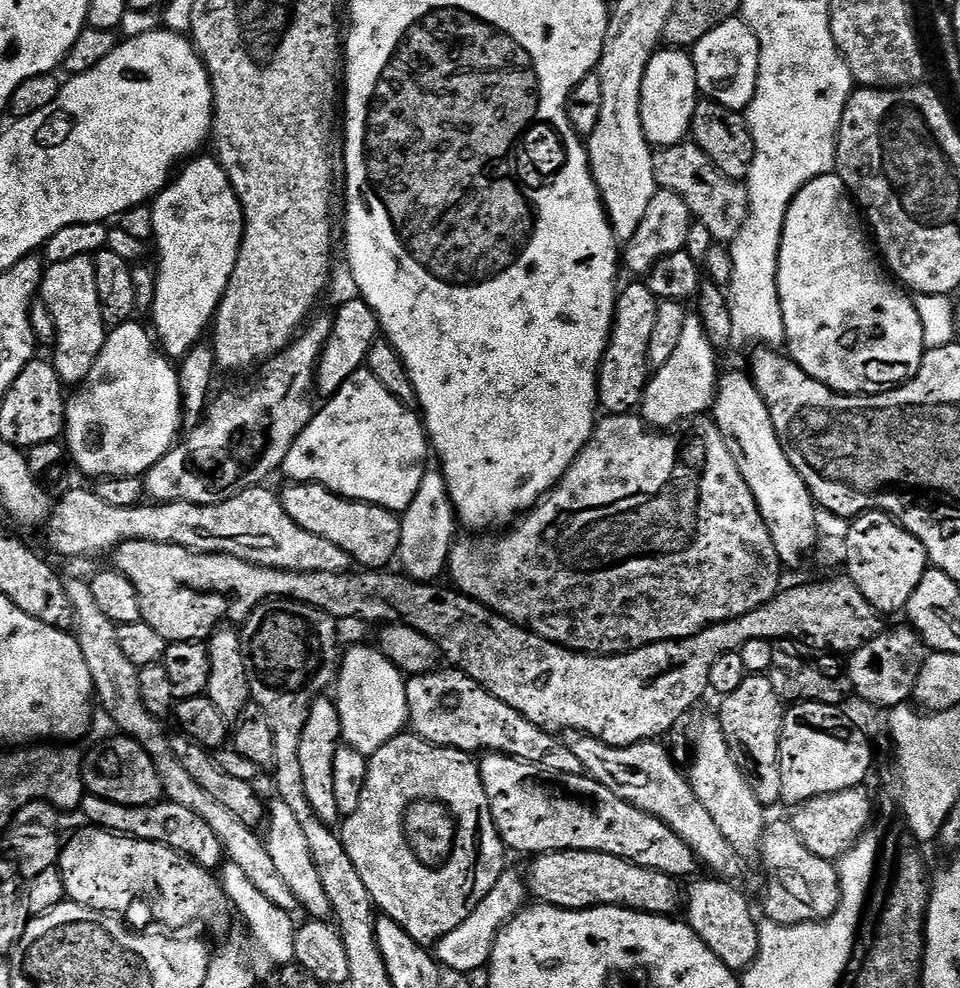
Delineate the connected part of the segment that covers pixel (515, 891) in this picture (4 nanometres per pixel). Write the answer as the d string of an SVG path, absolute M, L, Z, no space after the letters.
M506 870L498 878L494 890L490 890L490 894L478 902L474 914L470 914L470 918L466 918L458 930L450 930L450 934L436 941L434 955L437 961L447 971L448 968L452 972L476 972L479 968L481 971L492 957L492 943L496 941L497 934L525 907L524 896L526 900L526 884L521 873L519 876L512 870Z

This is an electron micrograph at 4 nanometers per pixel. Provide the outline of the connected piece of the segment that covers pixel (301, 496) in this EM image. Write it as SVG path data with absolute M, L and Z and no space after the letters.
M311 482L285 483L284 492L279 493L281 504L296 523L305 530L320 535L347 552L357 565L372 570L385 567L388 559L400 551L400 516L380 504L367 504L365 500L352 500L339 496L326 486Z

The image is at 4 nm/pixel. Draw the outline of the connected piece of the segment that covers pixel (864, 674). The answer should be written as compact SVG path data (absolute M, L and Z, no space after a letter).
M911 626L892 628L880 632L871 644L863 644L851 653L848 664L848 680L852 688L868 704L876 708L891 710L899 704L908 704L913 699L924 660L930 655L924 639Z

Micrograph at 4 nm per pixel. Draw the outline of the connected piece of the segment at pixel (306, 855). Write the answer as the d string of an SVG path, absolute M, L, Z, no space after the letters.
M279 798L273 799L266 808L266 843L270 858L274 858L274 867L282 874L282 882L290 886L294 898L298 898L301 909L312 918L328 918L333 915L330 898L322 888L322 878L318 878L318 866L314 866L314 858L310 858L310 842L306 842L306 833L298 826L298 818L286 802Z

